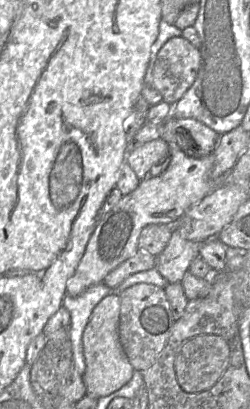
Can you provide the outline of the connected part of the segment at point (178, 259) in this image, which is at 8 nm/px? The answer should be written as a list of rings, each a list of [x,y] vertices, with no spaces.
[[[172,229],[172,236],[165,249],[156,257],[156,269],[168,283],[180,283],[191,262],[199,256],[202,243],[189,241]]]

